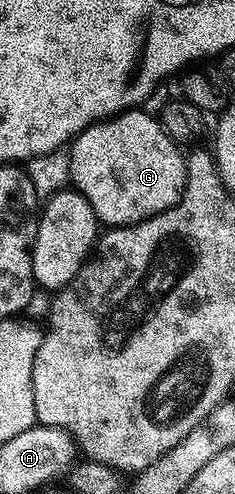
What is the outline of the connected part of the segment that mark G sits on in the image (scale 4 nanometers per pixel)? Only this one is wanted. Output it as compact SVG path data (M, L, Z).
M130 108L104 122L95 122L68 146L73 189L86 198L99 223L110 228L134 226L137 222L164 213L182 199L186 187L186 159L183 151L178 151L181 149L166 135L161 121L144 111L142 108Z

